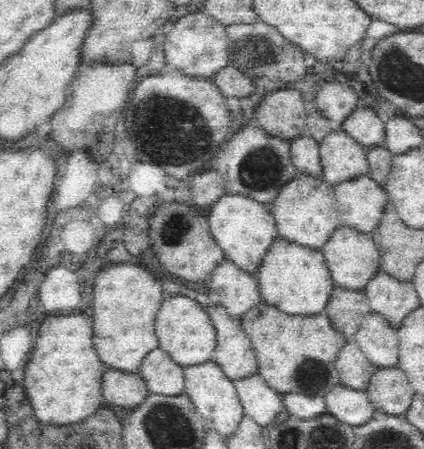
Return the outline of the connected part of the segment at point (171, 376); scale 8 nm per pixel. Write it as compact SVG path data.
M160 347L150 350L136 372L150 393L176 395L183 390L182 365L172 360L170 355Z

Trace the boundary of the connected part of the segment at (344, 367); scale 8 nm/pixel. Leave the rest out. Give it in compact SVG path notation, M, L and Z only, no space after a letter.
M345 342L338 351L335 367L340 382L364 391L376 366L354 342Z

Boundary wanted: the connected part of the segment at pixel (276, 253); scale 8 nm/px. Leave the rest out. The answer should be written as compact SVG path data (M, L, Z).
M278 238L268 246L254 277L261 301L289 315L309 315L324 311L330 293L336 286L320 249L283 238Z

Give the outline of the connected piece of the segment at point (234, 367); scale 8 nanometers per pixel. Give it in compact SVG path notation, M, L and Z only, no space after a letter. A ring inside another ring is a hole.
M216 299L204 306L212 326L214 327L214 350L212 350L211 359L220 365L223 373L231 380L235 381L254 374L257 364L255 359L255 350L251 345L249 336L244 332L241 325L241 319L232 318L224 308L224 305Z

